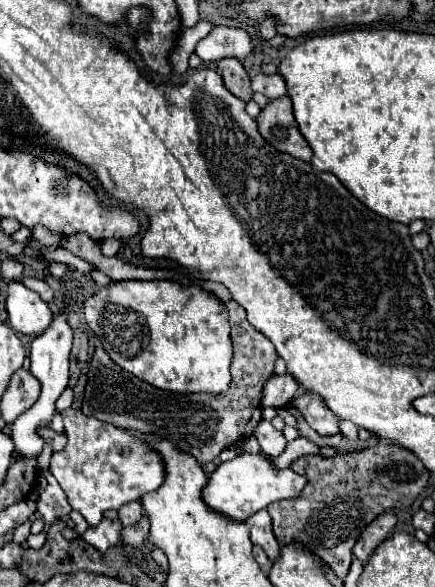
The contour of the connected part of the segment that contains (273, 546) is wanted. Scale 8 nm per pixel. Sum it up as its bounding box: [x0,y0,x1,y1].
[245,508,279,562]

